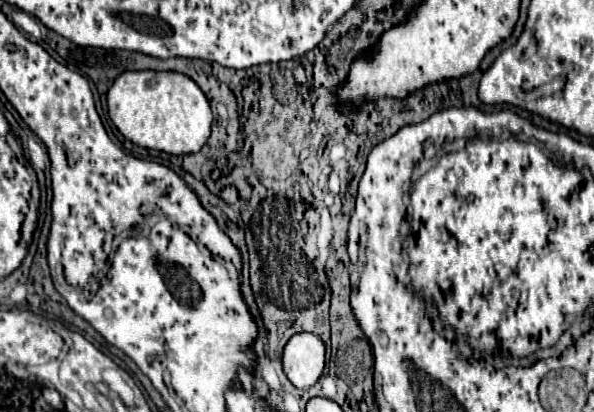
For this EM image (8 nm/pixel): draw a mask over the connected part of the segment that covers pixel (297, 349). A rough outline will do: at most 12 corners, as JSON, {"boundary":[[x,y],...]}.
{"boundary":[[297,333],[283,349],[283,371],[297,389],[317,383],[325,345]]}

